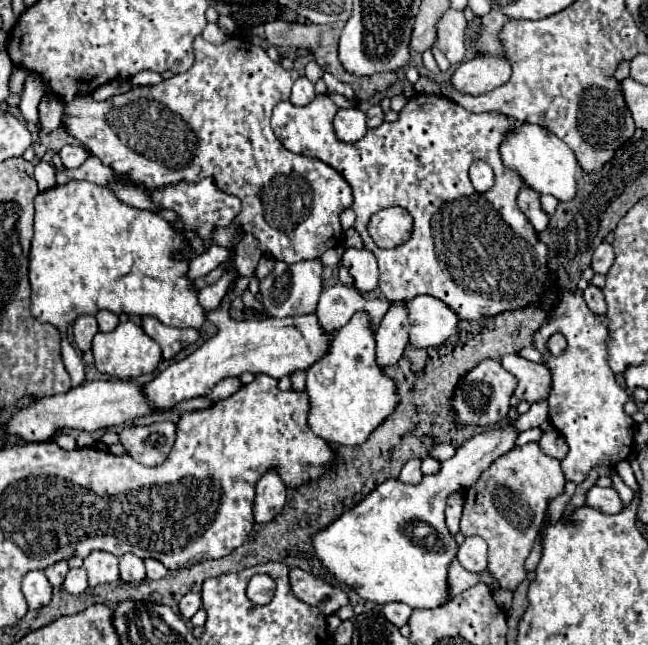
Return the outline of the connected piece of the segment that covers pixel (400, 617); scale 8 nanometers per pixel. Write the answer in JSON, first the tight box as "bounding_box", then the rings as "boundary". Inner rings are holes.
{"bounding_box":[383,602,411,628],"boundary":[[[391,602],[391,604],[385,604],[383,606],[383,614],[387,616],[389,622],[393,622],[397,628],[405,626],[409,622],[409,616],[411,616],[411,610],[407,604],[401,604],[401,602]]]}

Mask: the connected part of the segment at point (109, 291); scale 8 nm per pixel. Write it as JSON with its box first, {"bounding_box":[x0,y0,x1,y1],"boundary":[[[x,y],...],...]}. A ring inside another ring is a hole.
{"bounding_box":[29,180,205,386],"boundary":[[[69,180],[67,184],[53,186],[37,194],[33,230],[35,234],[29,250],[31,314],[39,322],[49,322],[59,330],[61,354],[73,386],[79,386],[85,380],[85,372],[83,360],[79,358],[81,354],[75,352],[69,342],[65,342],[65,332],[67,326],[83,314],[95,316],[99,310],[109,310],[113,314],[153,316],[163,324],[175,328],[201,328],[205,316],[203,308],[197,302],[197,290],[193,288],[193,282],[185,276],[187,260],[177,262],[171,256],[171,252],[183,248],[183,240],[173,230],[173,226],[159,214],[127,206],[109,188],[85,180]]]}

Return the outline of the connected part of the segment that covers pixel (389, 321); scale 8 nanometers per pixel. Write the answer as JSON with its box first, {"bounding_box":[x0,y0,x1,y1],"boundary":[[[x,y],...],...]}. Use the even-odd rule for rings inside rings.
{"bounding_box":[377,302,409,366],"boundary":[[[391,302],[377,330],[377,362],[379,366],[397,364],[409,342],[409,310],[407,302]]]}

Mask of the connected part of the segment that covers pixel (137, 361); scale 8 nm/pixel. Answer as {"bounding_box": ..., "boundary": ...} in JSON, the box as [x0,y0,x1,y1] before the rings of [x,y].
{"bounding_box":[93,322,161,380],"boundary":[[[133,322],[119,324],[113,332],[97,332],[93,338],[93,356],[95,356],[95,368],[103,374],[121,378],[121,380],[131,380],[141,374],[151,374],[157,364],[161,362],[161,348],[159,344],[149,338],[141,326]]]}

